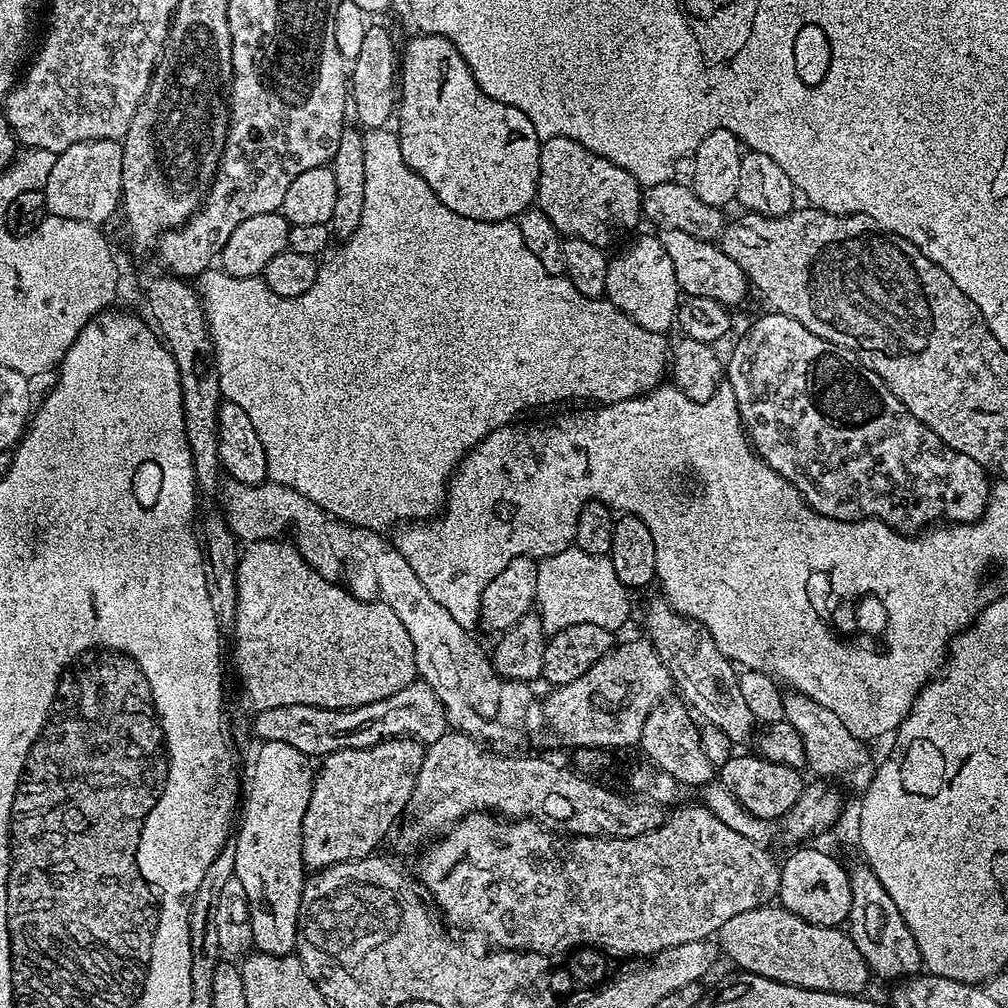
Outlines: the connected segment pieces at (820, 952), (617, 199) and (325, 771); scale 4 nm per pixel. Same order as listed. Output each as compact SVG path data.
M782 906L751 908L730 918L730 922L720 927L718 947L725 957L729 956L736 963L737 969L753 972L762 978L770 978L774 982L782 982L790 986L855 996L863 993L865 991L863 988L867 986L868 980L870 981L867 962L843 927L827 928L811 924L798 918L798 914L787 912Z
M555 136L540 145L540 177L536 187L535 203L541 212L554 222L561 237L572 237L593 243L603 250L610 249L615 240L620 240L636 223L642 220L642 185L622 166L614 166L606 158L586 150L578 142L565 136Z
M411 738L382 741L369 748L342 749L319 761L312 781L310 802L302 818L302 858L308 870L329 868L347 860L361 860L373 855L384 840L384 835L405 815L412 803L418 770L422 766L425 745Z

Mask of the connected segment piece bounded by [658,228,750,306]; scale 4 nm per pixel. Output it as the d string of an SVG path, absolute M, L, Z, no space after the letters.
M663 229L659 233L659 240L666 250L666 254L670 256L670 261L674 264L674 274L677 275L677 286L680 287L681 293L685 297L705 296L713 299L725 306L732 304L740 304L747 298L750 293L750 281L746 273L738 266L738 262L734 262L730 258L726 258L726 254L710 240L699 240L690 234L682 234L682 230Z

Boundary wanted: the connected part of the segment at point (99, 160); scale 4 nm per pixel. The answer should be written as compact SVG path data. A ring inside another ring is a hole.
M80 140L74 146L70 146L67 150L59 153L54 162L54 170L50 170L50 178L46 178L46 182L43 186L44 194L44 206L45 209L51 215L57 216L58 218L74 218L78 222L90 222L97 226L103 225L103 220L108 220L112 215L117 215L118 209L121 207L122 201L120 199L120 191L122 190L122 154L124 149L120 140Z

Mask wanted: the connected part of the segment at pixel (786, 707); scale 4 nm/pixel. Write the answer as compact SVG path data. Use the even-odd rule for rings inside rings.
M792 690L784 695L783 712L784 719L794 726L794 730L798 730L803 742L805 763L816 772L815 775L837 780L841 785L848 784L857 790L867 788L876 769L874 760L872 764L865 743L850 734L834 710L827 709L808 695Z

